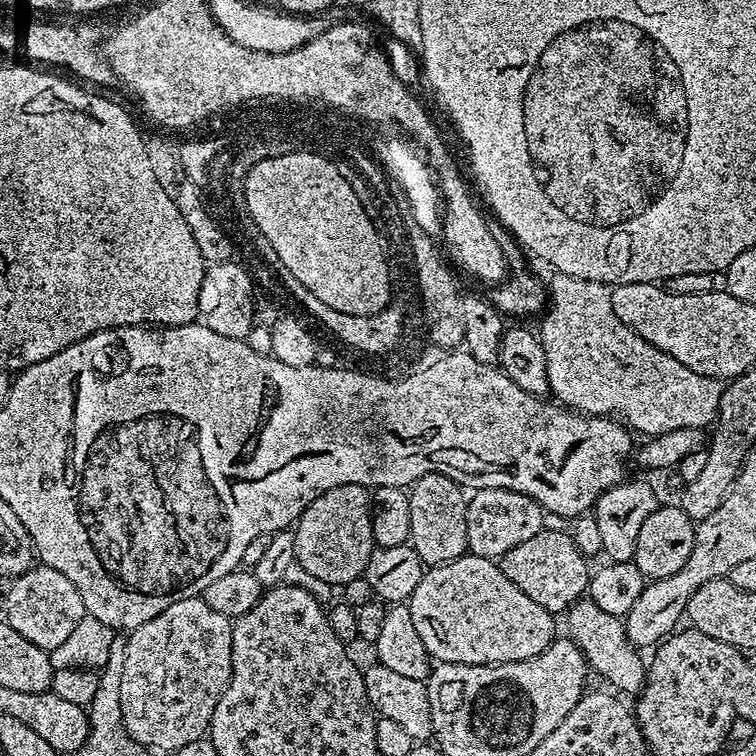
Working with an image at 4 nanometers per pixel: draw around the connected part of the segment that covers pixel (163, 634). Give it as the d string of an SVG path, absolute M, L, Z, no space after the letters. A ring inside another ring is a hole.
M200 596L173 602L162 614L154 614L150 622L127 633L126 662L122 662L122 722L128 737L142 747L170 754L190 742L205 739L212 725L214 706L222 698L222 690L232 673L232 626L226 614L218 614Z

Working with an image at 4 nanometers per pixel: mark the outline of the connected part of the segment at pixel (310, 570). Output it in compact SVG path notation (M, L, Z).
M347 484L326 490L326 494L314 498L314 502L306 506L294 525L294 531L296 564L306 575L336 586L363 576L368 556L374 547L369 489Z

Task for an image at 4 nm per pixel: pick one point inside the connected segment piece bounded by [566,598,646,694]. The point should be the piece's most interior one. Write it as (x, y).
(603, 638)

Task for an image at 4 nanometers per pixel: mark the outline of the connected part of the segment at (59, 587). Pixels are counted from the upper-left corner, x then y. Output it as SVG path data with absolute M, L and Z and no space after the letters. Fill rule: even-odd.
M33 566L9 584L12 585L9 586L8 597L4 600L5 613L3 612L8 625L18 630L18 634L22 634L26 642L34 642L34 646L49 653L66 641L86 615L84 603L74 582L70 582L66 574L58 574L58 570Z

